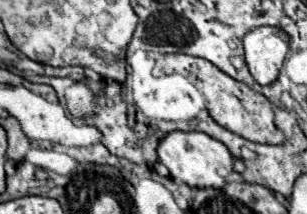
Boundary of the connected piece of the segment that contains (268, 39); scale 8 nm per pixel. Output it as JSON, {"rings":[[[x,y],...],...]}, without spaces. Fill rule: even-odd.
{"rings":[[[257,27],[243,37],[245,63],[259,85],[271,85],[289,51],[289,35],[281,27]]]}

